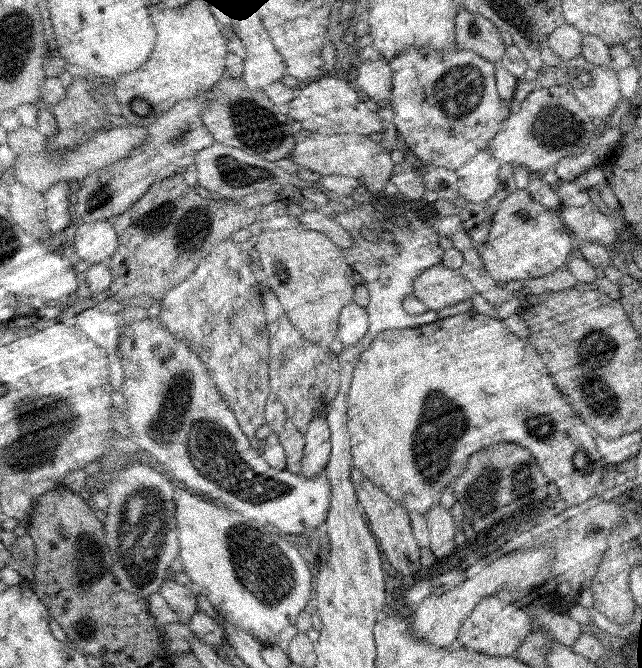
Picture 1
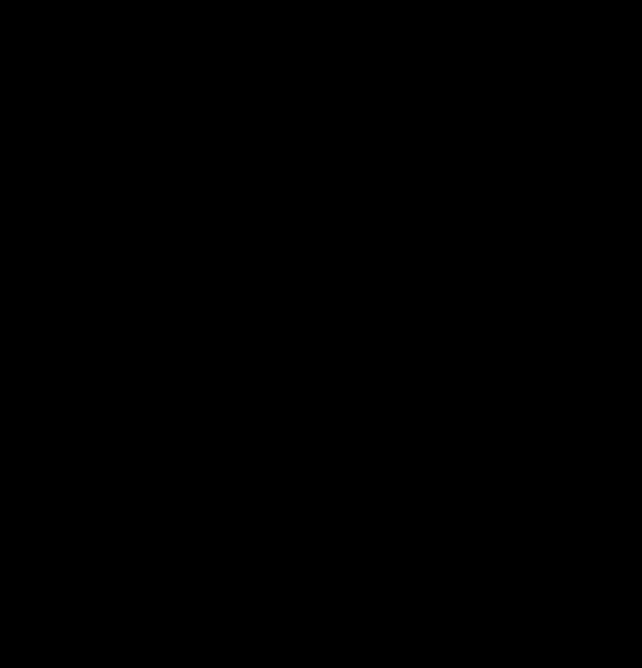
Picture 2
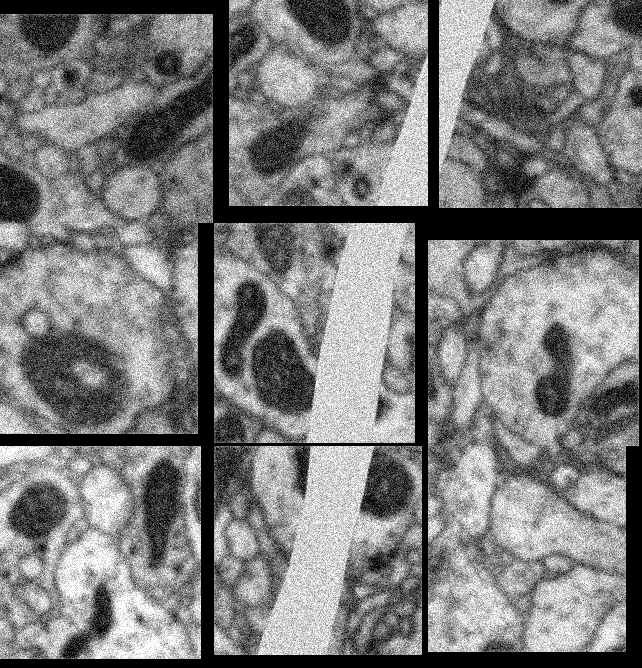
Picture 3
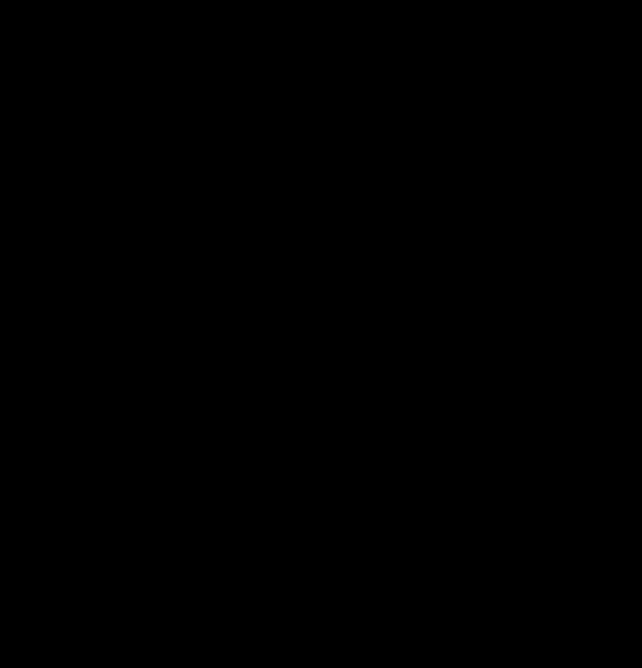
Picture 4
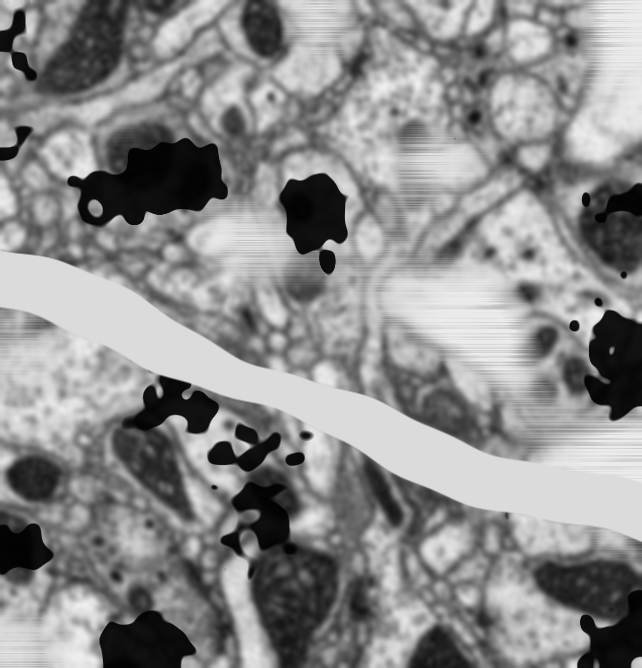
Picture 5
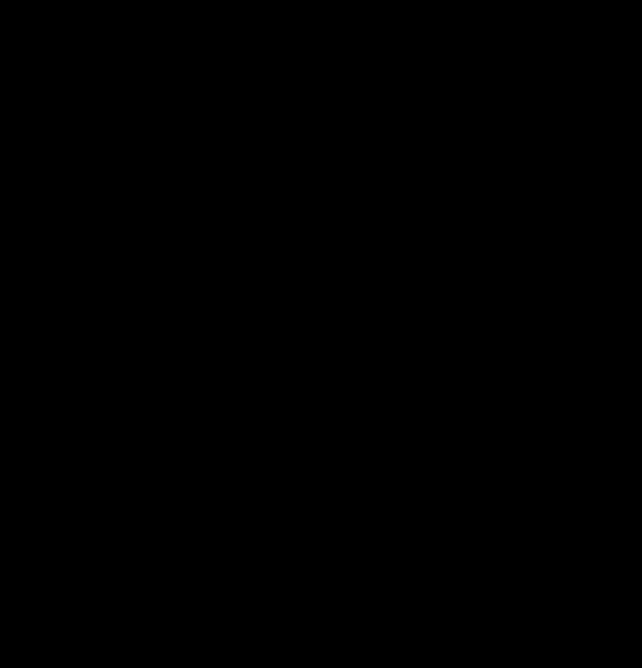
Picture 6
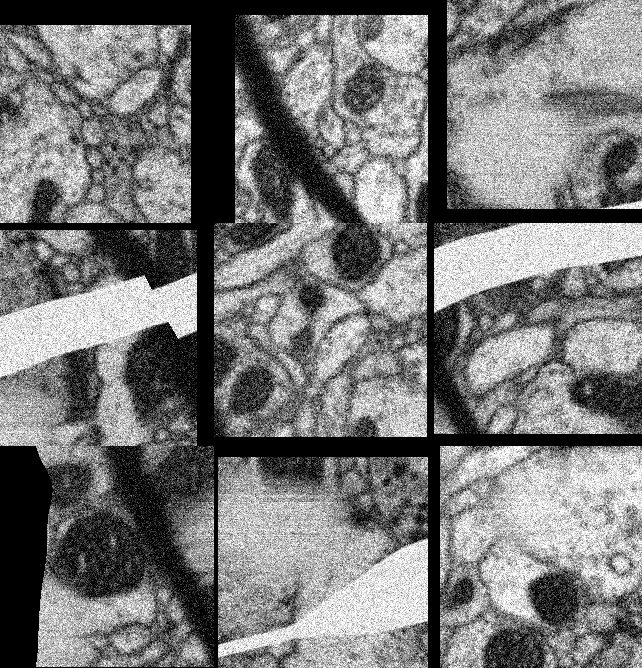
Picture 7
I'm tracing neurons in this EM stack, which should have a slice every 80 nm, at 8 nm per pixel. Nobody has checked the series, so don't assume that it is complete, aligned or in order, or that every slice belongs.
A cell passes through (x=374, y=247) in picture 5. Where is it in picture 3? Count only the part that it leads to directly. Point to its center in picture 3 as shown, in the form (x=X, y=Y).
(x=483, y=266)

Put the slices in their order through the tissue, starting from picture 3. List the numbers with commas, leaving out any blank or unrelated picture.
3, 1, 7, 5

